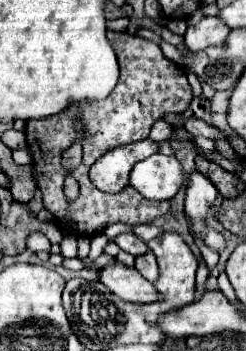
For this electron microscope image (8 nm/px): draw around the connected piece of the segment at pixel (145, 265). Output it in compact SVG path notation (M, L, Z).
M149 251L149 253L145 253L145 255L135 257L135 269L137 269L145 279L149 279L151 283L155 283L155 281L157 281L157 277L159 277L157 261L155 261L155 255L153 255L151 251Z

